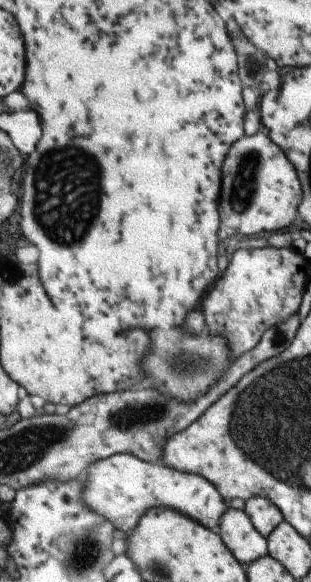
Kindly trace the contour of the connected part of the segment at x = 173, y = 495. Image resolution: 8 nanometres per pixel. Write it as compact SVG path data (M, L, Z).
M118 453L97 460L84 472L85 503L96 513L109 520L115 528L127 534L135 530L138 521L154 507L173 508L200 521L206 528L219 526L221 516L227 511L228 500L206 477L185 473L158 462L146 461L130 453Z

